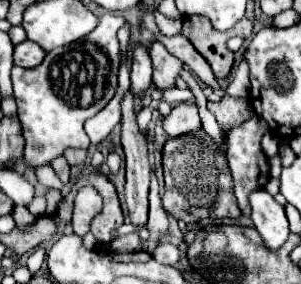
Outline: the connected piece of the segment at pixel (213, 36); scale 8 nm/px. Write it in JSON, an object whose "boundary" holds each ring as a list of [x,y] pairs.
{"boundary":[[[187,16],[187,18],[183,18],[183,36],[187,36],[187,40],[195,48],[199,48],[199,54],[209,62],[209,66],[213,68],[213,74],[215,74],[217,80],[227,78],[229,72],[231,72],[231,66],[233,66],[233,54],[225,48],[225,42],[231,36],[249,38],[251,30],[253,30],[253,26],[247,18],[237,22],[227,32],[215,30],[211,26],[209,18],[205,18],[205,16]]]}

